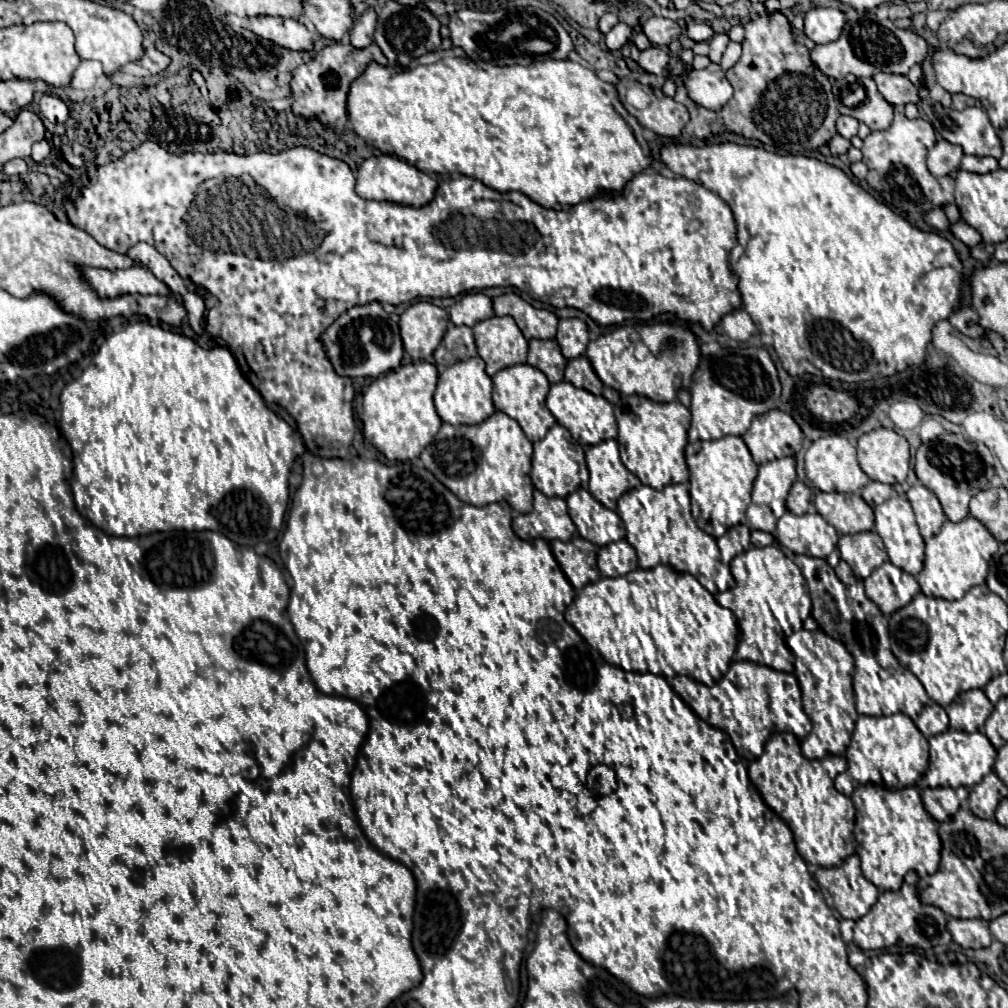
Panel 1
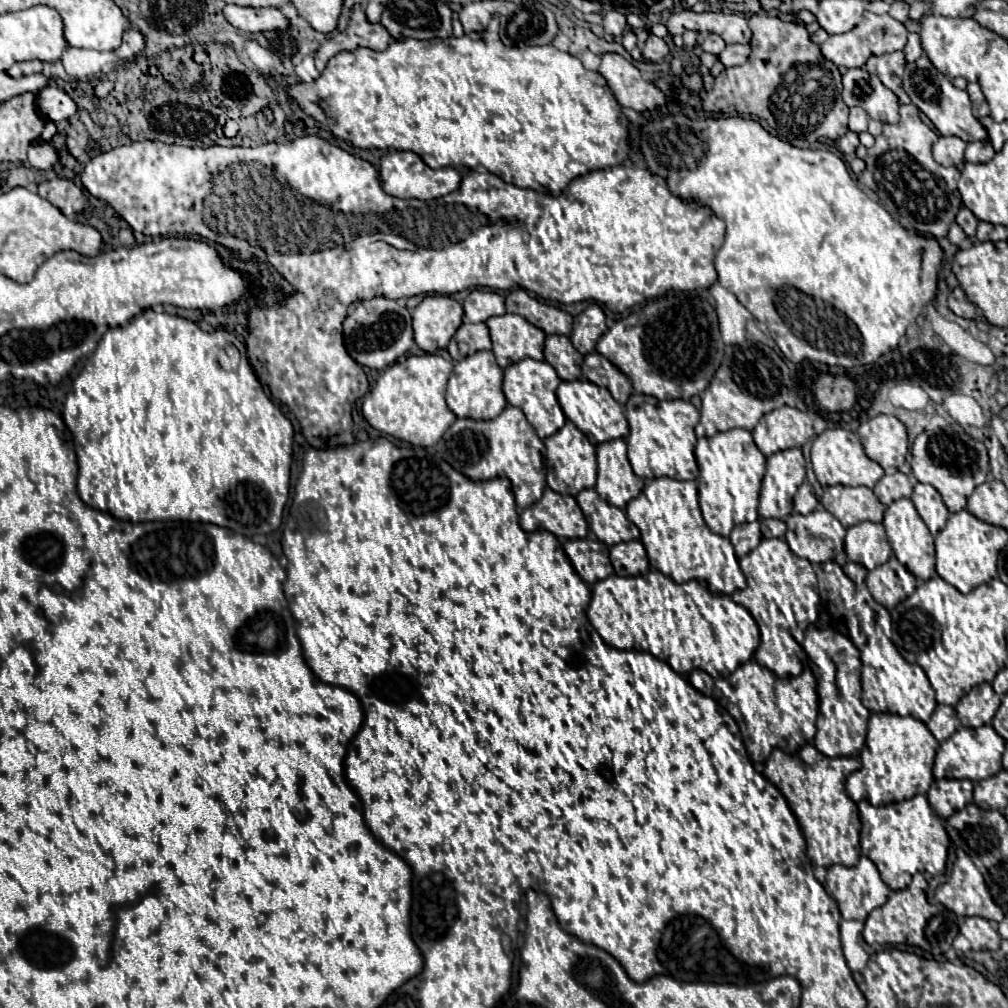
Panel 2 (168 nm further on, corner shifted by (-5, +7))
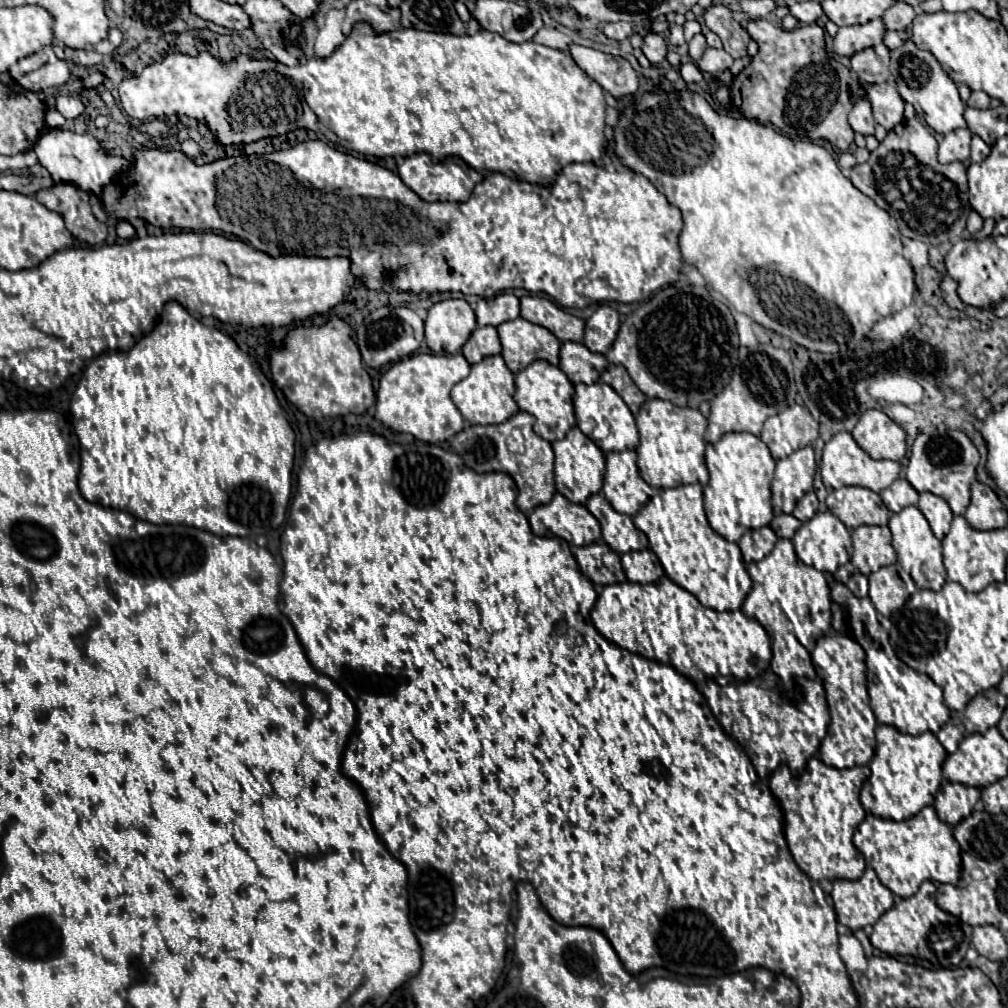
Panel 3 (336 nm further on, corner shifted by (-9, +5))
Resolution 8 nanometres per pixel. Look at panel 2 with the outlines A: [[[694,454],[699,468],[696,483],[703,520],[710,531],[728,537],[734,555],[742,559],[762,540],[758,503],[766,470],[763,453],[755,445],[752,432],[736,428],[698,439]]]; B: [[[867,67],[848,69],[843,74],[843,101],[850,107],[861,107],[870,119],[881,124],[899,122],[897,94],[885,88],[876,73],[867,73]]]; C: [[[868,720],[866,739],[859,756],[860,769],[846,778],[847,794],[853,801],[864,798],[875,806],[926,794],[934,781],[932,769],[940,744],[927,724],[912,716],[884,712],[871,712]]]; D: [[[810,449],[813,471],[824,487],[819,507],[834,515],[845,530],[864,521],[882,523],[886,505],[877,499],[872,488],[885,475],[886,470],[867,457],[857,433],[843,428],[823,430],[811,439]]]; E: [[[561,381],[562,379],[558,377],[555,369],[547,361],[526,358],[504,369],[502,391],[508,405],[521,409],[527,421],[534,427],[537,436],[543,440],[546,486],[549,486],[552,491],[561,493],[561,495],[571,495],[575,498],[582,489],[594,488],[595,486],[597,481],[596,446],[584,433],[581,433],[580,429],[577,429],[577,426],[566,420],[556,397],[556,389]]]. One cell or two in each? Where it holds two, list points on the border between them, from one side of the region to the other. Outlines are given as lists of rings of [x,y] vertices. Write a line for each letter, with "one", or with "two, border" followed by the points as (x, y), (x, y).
A: two, border (757, 520), (744, 521), (737, 524), (730, 531), (728, 537)
B: one
C: one
D: two, border (824, 487), (826, 485), (845, 484), (850, 486), (863, 485), (871, 488)
E: two, border (566, 420), (555, 431), (543, 440)

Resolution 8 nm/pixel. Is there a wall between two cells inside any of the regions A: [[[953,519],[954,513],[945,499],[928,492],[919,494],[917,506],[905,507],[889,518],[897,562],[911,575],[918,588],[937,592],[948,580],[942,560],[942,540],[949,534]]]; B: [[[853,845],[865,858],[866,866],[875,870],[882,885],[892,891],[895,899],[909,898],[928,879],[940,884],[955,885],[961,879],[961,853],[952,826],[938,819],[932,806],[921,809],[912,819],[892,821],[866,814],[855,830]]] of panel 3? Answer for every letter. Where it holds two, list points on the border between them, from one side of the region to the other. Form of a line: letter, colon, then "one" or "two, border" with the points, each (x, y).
A: two, border (916, 507), (928, 523), (929, 529), (941, 540)
B: one

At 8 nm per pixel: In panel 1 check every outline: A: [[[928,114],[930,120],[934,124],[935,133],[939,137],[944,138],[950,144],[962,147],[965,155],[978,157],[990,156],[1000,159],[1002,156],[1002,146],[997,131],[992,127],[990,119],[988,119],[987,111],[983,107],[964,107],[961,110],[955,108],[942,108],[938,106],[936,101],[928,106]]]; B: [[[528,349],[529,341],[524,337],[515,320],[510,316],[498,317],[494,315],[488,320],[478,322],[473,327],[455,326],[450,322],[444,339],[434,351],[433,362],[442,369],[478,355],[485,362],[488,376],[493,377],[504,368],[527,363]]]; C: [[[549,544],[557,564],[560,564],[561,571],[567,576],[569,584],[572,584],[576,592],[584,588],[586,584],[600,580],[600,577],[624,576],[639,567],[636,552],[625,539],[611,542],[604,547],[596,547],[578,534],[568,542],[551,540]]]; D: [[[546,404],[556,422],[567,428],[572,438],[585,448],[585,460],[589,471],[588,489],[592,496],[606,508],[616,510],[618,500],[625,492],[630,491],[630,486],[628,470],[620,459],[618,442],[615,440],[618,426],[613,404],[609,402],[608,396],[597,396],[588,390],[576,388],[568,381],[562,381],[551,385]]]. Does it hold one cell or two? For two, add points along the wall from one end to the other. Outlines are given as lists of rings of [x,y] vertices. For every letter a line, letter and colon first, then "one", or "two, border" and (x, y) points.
A: one
B: two, border (473, 327), (472, 333), (478, 354)
C: two, border (599, 547), (596, 551), (596, 566), (601, 576)
D: two, border (614, 439), (605, 439), (585, 448)

